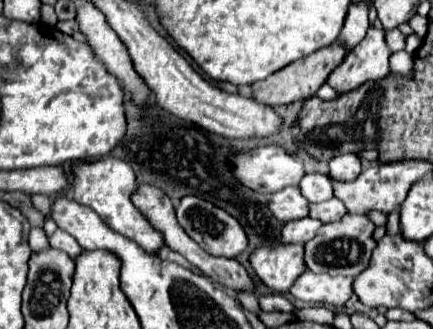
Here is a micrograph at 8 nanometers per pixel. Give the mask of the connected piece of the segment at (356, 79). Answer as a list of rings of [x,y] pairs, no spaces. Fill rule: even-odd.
[[[370,27],[362,43],[348,51],[344,61],[330,73],[328,85],[338,93],[346,93],[366,81],[382,79],[390,73],[388,57],[390,49],[386,47],[384,31]]]

